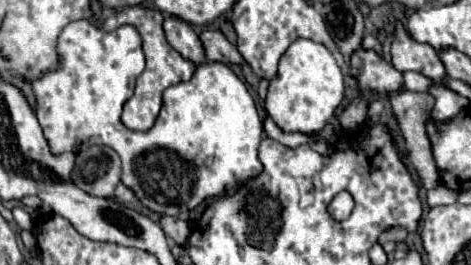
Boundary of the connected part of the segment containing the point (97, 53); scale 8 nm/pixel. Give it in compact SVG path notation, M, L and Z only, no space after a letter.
M88 20L70 22L58 38L56 52L60 68L46 70L32 82L36 116L44 136L50 142L50 150L60 154L66 150L76 150L78 144L108 144L120 154L122 182L132 188L140 202L152 212L178 216L184 210L200 206L208 198L222 196L224 192L232 194L240 182L262 172L262 164L258 160L262 122L246 84L226 64L200 64L190 82L166 88L158 122L148 132L134 132L128 130L120 120L122 106L133 95L136 79L145 69L145 56L134 26L120 26L114 32L104 32Z

